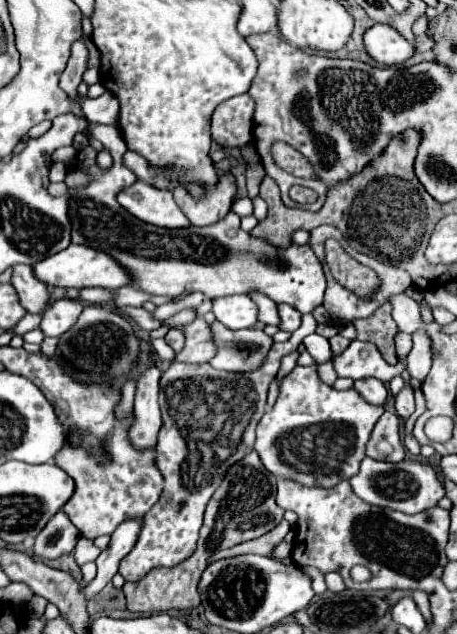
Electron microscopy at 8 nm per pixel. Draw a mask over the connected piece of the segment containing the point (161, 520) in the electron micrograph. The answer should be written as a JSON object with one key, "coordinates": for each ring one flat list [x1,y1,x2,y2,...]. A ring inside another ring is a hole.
{"coordinates":[[312,314,302,316,302,326,288,342,276,342,260,368,252,372,226,372,210,364,184,364,174,360,162,374,160,410,162,428,156,444,158,468,164,476,164,492,152,510,144,516,142,530,134,548,120,560,124,580,136,582,158,566,176,566,196,550,198,530,206,502,224,472,254,450,256,424,266,412,266,392,276,378,282,356,294,352,300,342,316,330],[146,542,146,546,144,546]]}

